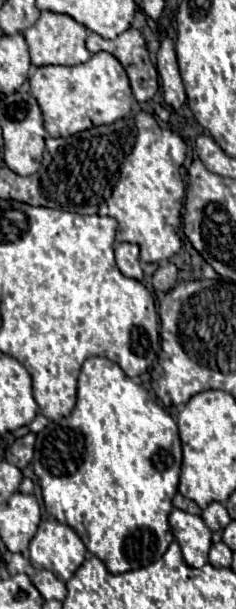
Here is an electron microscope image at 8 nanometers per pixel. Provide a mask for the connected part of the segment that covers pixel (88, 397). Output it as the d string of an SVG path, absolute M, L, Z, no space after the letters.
M92 356L82 364L82 370L80 370L78 376L78 402L76 402L72 414L68 418L56 420L56 422L48 422L48 426L42 432L36 434L34 460L32 460L34 474L38 476L38 482L40 482L40 488L42 488L42 498L44 498L46 512L52 514L58 522L68 524L70 528L74 528L74 532L82 538L88 552L98 556L112 574L122 574L122 572L128 572L128 570L148 566L156 560L160 560L160 556L168 550L170 542L174 540L174 536L170 534L170 528L168 528L168 514L172 510L172 498L178 490L180 464L182 464L182 446L180 446L180 436L178 436L178 424L172 420L172 416L164 410L162 405L156 404L148 396L148 392L142 386L134 384L122 372L122 368L116 362L112 362L108 358L102 358L102 356Z

